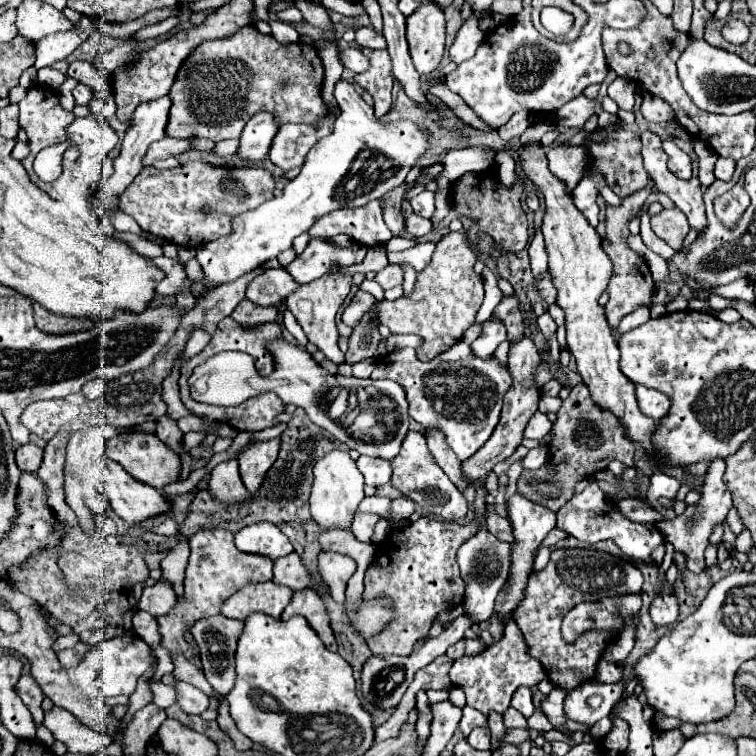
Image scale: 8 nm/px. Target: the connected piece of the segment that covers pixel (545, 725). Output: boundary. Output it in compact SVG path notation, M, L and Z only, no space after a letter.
M537 708L535 710L535 714L527 720L529 722L529 726L531 728L535 728L535 730L543 730L543 732L547 732L547 730L551 730L553 726L551 726L551 722L549 722L549 718L543 714L543 710L541 708Z

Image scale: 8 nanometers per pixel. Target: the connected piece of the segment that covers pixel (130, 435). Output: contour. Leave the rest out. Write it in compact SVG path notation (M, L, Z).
M125 432L115 438L107 440L107 456L115 462L119 462L127 474L131 474L135 480L153 486L161 490L169 482L179 482L179 472L181 472L181 460L179 456L165 444L159 442L157 434L149 432Z

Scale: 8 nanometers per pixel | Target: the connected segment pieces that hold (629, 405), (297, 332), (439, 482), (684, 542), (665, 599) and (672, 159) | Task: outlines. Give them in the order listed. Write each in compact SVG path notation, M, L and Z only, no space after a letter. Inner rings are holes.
M527 142L521 148L519 162L523 174L539 188L545 202L541 232L549 254L549 274L557 288L557 304L565 312L567 346L577 360L577 370L587 384L593 402L619 416L627 430L627 436L639 442L649 452L651 432L657 428L657 422L641 414L641 410L637 408L635 384L631 384L631 380L627 380L619 370L617 340L611 332L611 326L607 324L603 308L597 304L611 278L611 260L601 248L601 236L589 222L585 222L583 214L573 204L573 194L567 194L563 182L559 182L559 178L551 174L541 142Z
M285 310L285 318L283 318L283 324L285 324L285 328L297 338L297 342L301 342L301 344L305 344L307 342L307 336L305 336L305 332L301 330L301 326L295 322L295 316L289 312L289 310Z
M409 432L401 444L399 454L391 460L391 468L393 468L393 476L391 476L391 484L393 488L397 488L405 498L413 500L415 504L419 504L425 514L433 514L439 516L443 520L461 520L467 514L467 500L463 498L463 494L451 484L451 480L445 476L445 472L435 464L427 442L425 442L425 434L421 432Z
M713 460L709 464L709 470L707 470L707 476L705 476L705 482L701 486L701 498L697 504L689 504L685 508L683 514L675 516L673 520L665 520L665 522L659 522L659 530L661 534L665 536L665 540L669 540L675 550L679 550L683 556L685 556L686 567L695 574L701 573L706 568L705 548L709 544L709 536L713 532L713 528L717 524L723 524L725 518L727 518L727 512L731 510L731 492L727 490L727 486L723 484L723 472L725 472L725 460Z
M659 594L649 608L651 620L657 626L667 626L673 624L679 616L679 604L677 604L677 596L675 594Z
M667 140L663 142L663 150L667 152L669 156L669 168L675 176L679 178L691 178L691 158L673 142L673 140Z

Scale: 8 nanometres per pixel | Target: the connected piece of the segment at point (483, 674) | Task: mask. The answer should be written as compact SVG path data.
M511 618L505 622L503 636L497 644L485 648L479 654L463 656L453 662L449 670L449 678L453 686L459 686L467 696L467 706L483 712L489 716L489 712L503 714L509 708L511 696L519 686L537 686L545 678L543 664L537 658L527 656L527 644L525 638L517 626L517 622Z

